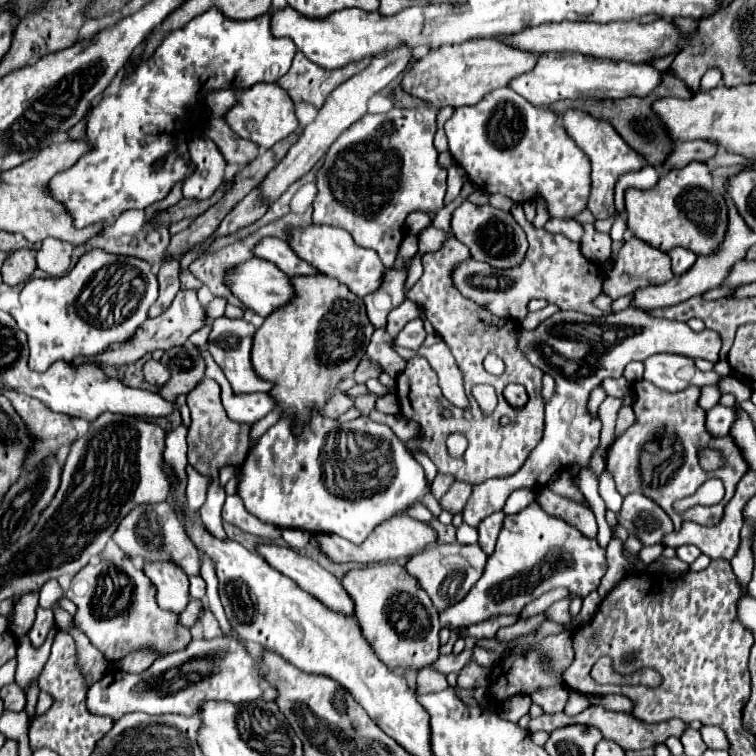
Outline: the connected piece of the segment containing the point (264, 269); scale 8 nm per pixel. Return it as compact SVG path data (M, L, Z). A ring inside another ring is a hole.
M252 258L246 264L240 264L238 268L234 268L228 276L228 286L232 288L234 296L240 298L244 308L258 312L260 316L270 316L274 310L286 306L294 298L292 280L278 266L262 258Z

